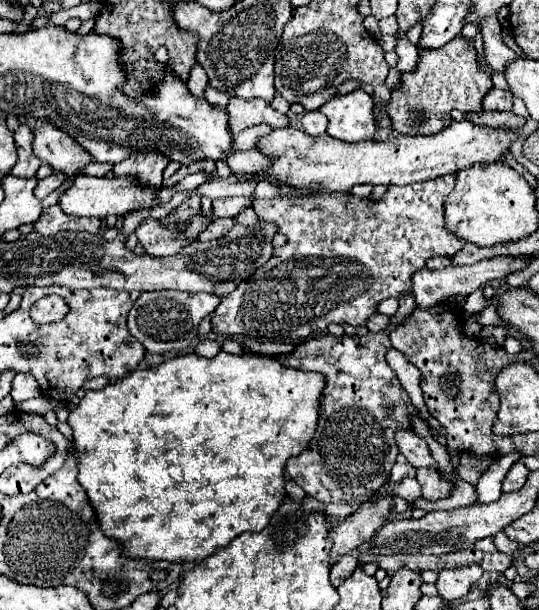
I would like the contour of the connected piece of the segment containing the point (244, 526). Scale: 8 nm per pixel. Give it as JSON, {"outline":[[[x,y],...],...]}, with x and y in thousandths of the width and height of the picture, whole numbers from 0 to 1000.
{"outline":[[[408,577],[404,584],[375,587],[364,580],[345,580],[301,593],[289,603],[249,607],[234,620],[215,630],[200,630],[193,639],[163,639],[148,662],[130,675],[126,698],[134,702],[134,728],[145,741],[145,790],[163,810],[163,820],[178,839],[178,852],[186,869],[200,879],[219,885],[230,895],[234,915],[256,915],[267,921],[312,918],[312,921],[371,921],[401,898],[412,898],[430,882],[445,879],[449,872],[482,872],[497,862],[501,846],[516,836],[527,816],[527,793],[531,793],[531,757],[538,748],[557,744],[571,734],[571,721],[579,718],[590,692],[590,666],[601,636],[601,616],[590,610],[560,610],[519,600],[508,587],[490,587],[475,580],[419,580]]]}

